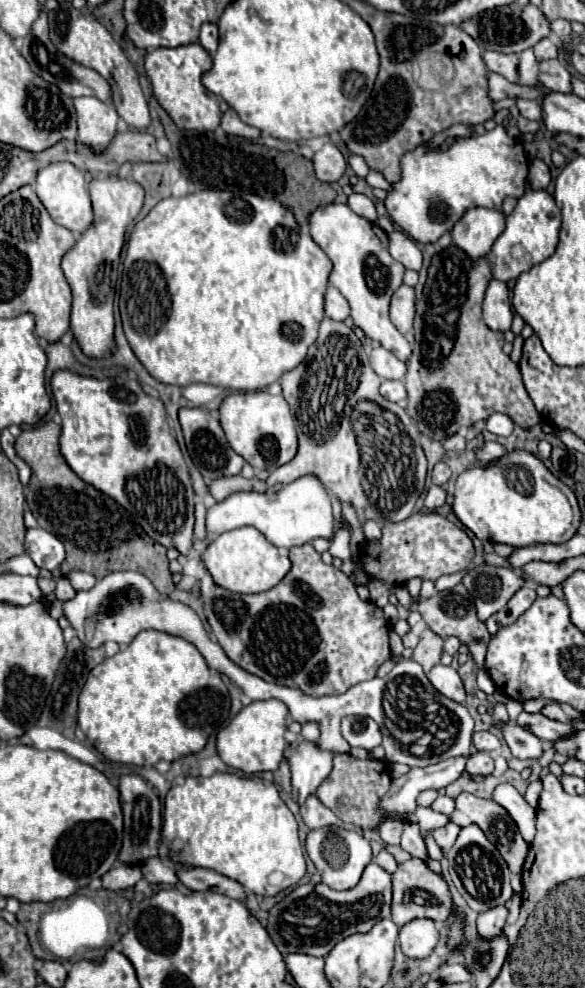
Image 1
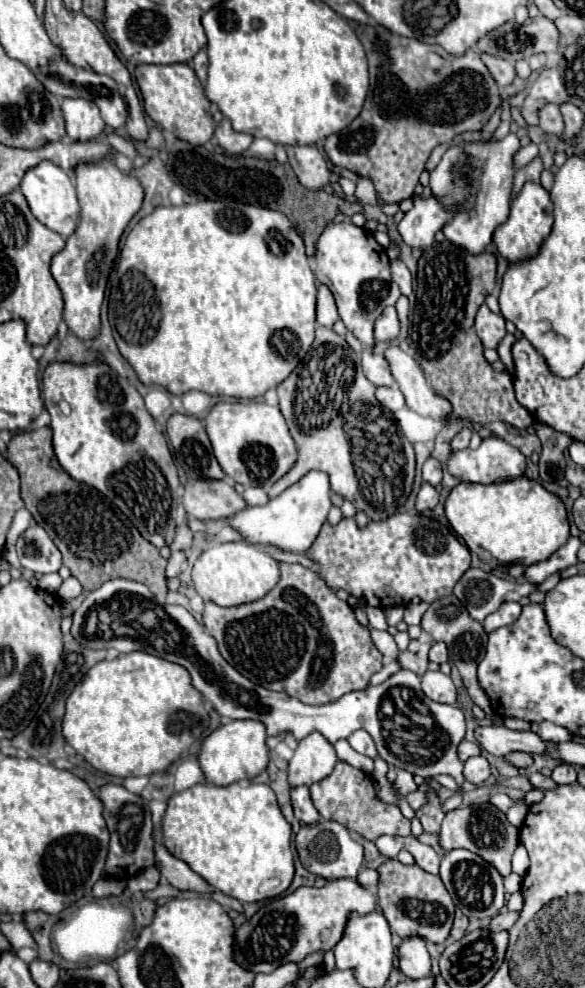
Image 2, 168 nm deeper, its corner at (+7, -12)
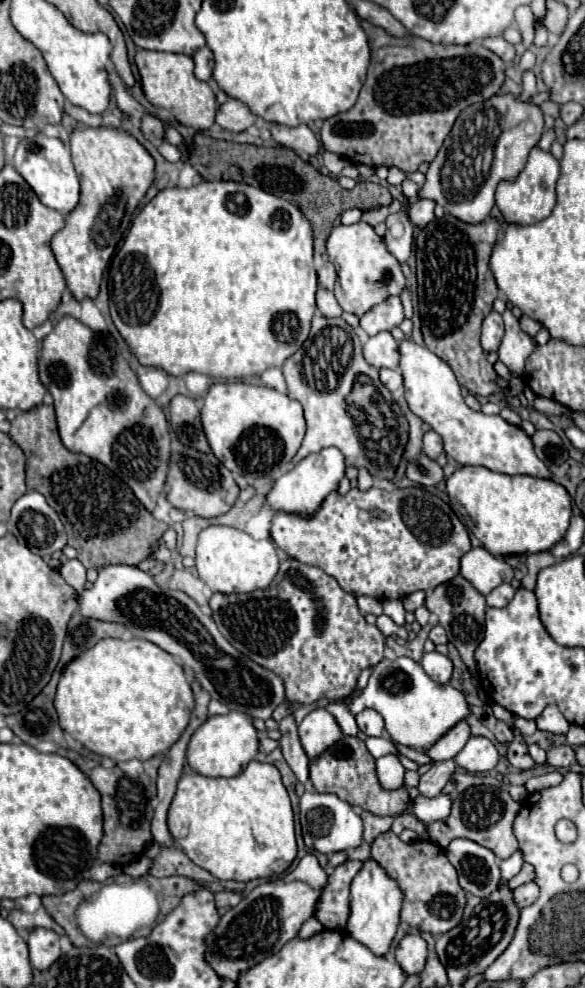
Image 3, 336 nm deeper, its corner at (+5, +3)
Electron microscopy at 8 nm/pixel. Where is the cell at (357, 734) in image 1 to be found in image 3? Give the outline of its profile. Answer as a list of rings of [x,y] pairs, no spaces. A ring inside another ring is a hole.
[[[363,710],[357,716],[357,726],[367,736],[383,736],[383,718],[375,710]]]

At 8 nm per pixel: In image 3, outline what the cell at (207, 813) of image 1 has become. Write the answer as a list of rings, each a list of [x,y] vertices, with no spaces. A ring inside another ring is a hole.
[[[251,760],[247,768],[233,778],[209,778],[197,772],[181,776],[175,798],[169,808],[169,832],[177,846],[201,868],[219,880],[249,882],[255,878],[271,878],[283,874],[297,856],[294,813],[289,794],[281,784],[279,770],[271,764]]]

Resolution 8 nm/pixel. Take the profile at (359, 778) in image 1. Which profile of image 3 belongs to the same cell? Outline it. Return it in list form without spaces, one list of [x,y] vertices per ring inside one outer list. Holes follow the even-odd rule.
[[[355,736],[341,738],[331,748],[327,748],[317,760],[311,760],[309,780],[313,782],[317,792],[335,794],[341,800],[347,800],[347,804],[367,810],[375,816],[397,816],[397,814],[403,814],[409,806],[407,788],[387,792],[379,786],[377,774],[375,774],[375,758],[367,752],[365,742]]]

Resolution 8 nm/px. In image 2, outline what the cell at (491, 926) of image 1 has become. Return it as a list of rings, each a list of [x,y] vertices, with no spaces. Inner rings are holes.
[[[503,911],[495,915],[489,923],[489,931],[501,931],[501,929],[511,929],[515,921],[519,919],[519,911]]]

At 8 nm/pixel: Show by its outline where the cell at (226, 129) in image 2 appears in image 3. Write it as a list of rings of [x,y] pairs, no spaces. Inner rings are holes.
[[[229,98],[217,110],[217,124],[231,132],[245,132],[251,124],[255,124],[255,116],[243,102]]]

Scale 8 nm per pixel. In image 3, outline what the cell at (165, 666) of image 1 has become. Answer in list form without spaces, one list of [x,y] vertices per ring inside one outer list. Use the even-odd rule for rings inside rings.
[[[105,638],[91,650],[81,652],[75,660],[71,660],[71,664],[65,666],[57,686],[55,708],[61,728],[79,740],[87,750],[109,756],[115,762],[125,762],[131,758],[149,760],[155,754],[169,750],[187,728],[189,716],[195,708],[195,698],[183,666],[177,664],[169,652],[141,638],[127,642]]]

